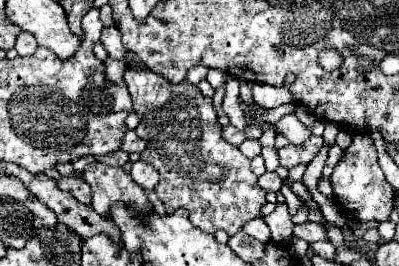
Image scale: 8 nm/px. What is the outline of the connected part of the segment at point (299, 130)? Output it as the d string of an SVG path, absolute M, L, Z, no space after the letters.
M294 113L282 117L282 119L276 123L276 131L282 133L292 145L302 145L302 143L308 141L310 135L312 135L312 131L310 131L308 127L304 127Z

